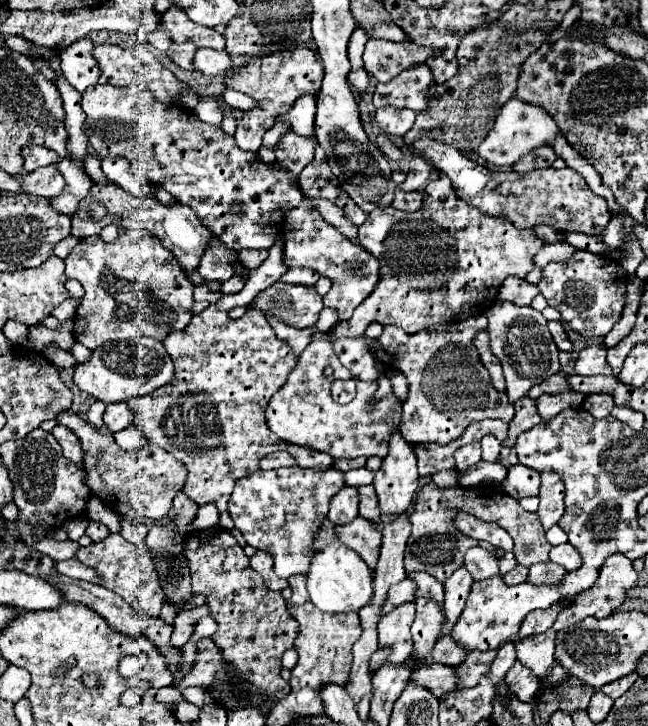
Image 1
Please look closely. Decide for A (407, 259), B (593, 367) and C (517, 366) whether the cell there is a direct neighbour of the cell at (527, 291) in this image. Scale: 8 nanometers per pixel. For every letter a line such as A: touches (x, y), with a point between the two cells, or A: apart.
A: touches (504, 280)
B: apart
C: touches (514, 302)

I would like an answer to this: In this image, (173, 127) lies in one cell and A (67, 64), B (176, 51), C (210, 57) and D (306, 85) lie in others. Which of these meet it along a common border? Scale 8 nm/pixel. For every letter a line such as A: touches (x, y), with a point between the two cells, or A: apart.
A: touches (88, 88)
B: apart
C: apart
D: touches (242, 148)

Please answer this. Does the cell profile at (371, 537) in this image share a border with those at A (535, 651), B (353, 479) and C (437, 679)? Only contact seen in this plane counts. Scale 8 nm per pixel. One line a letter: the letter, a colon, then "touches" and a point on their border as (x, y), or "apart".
A: apart
B: apart
C: apart

